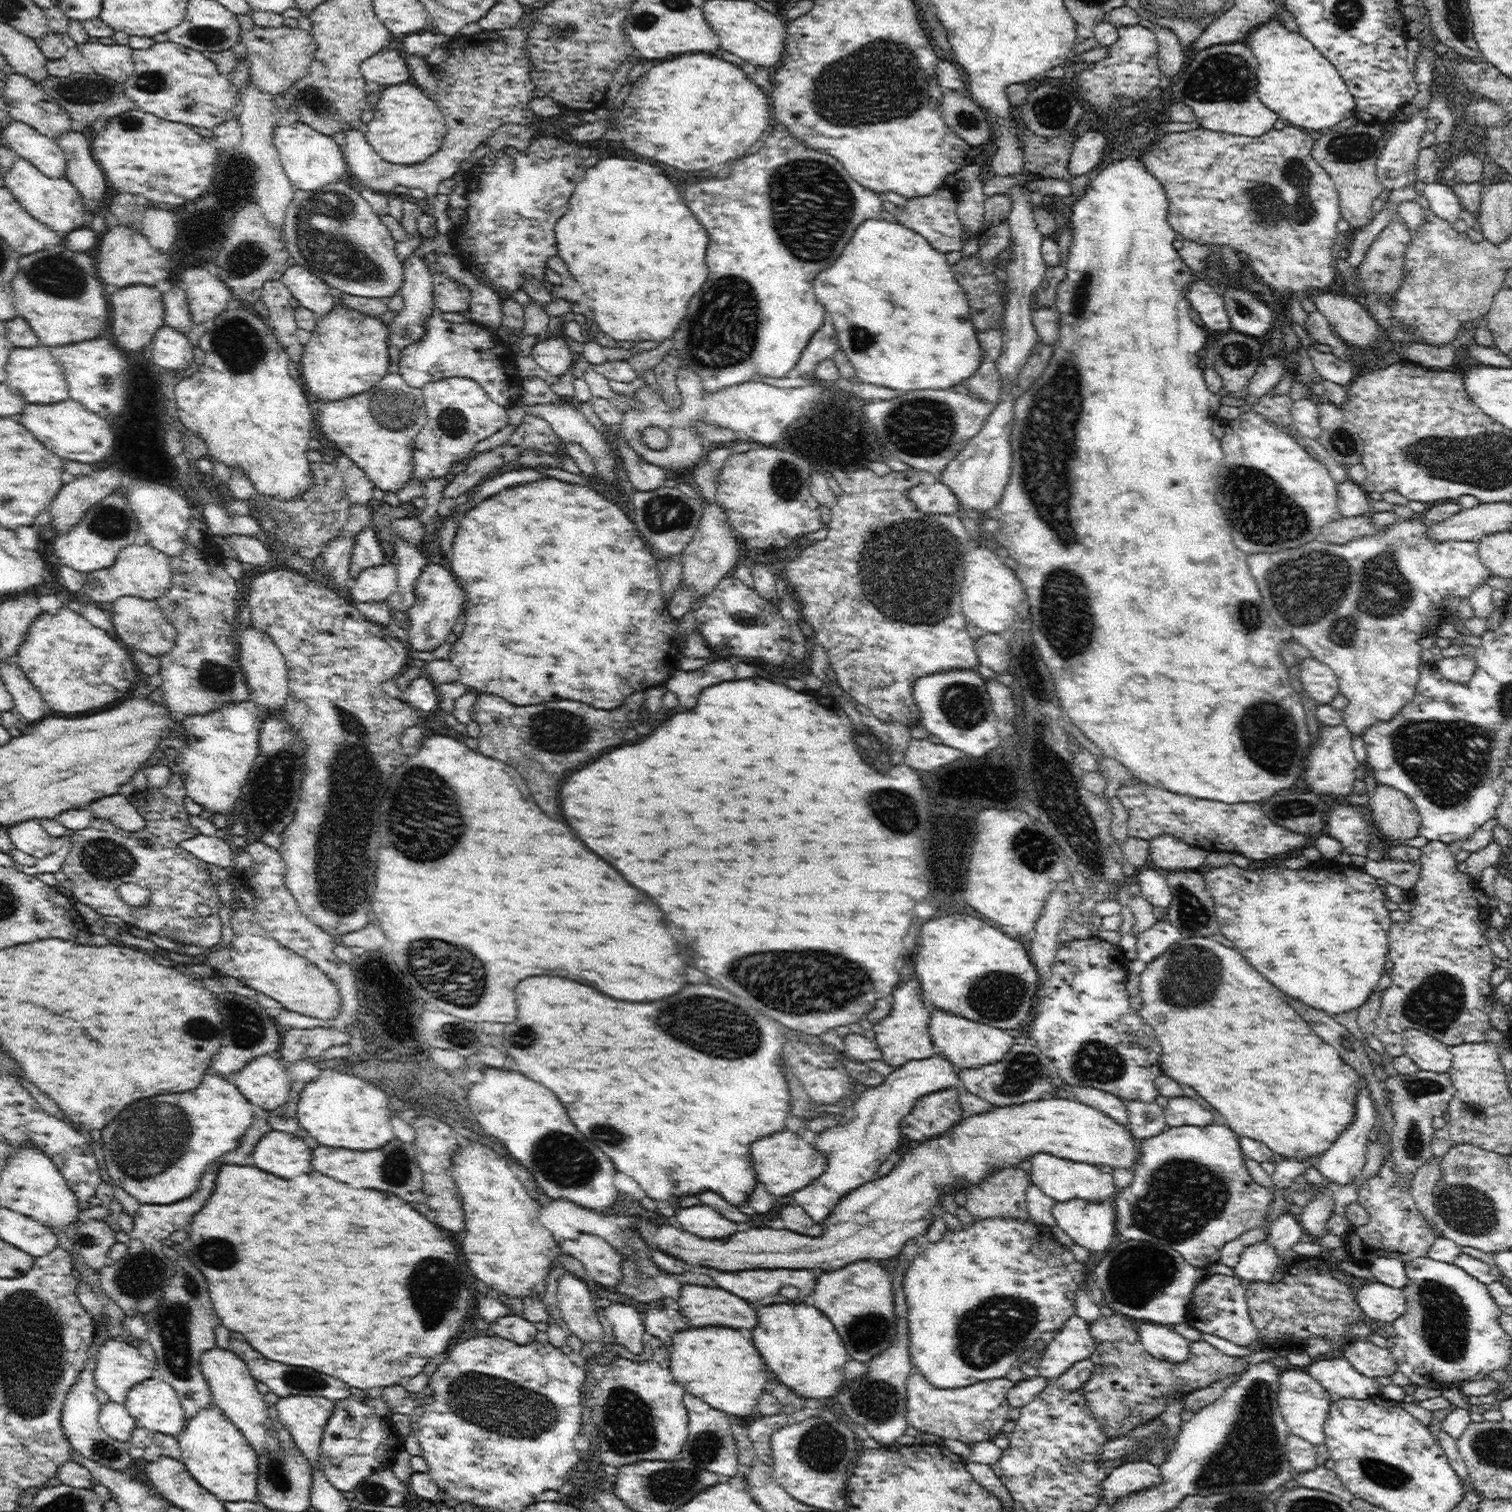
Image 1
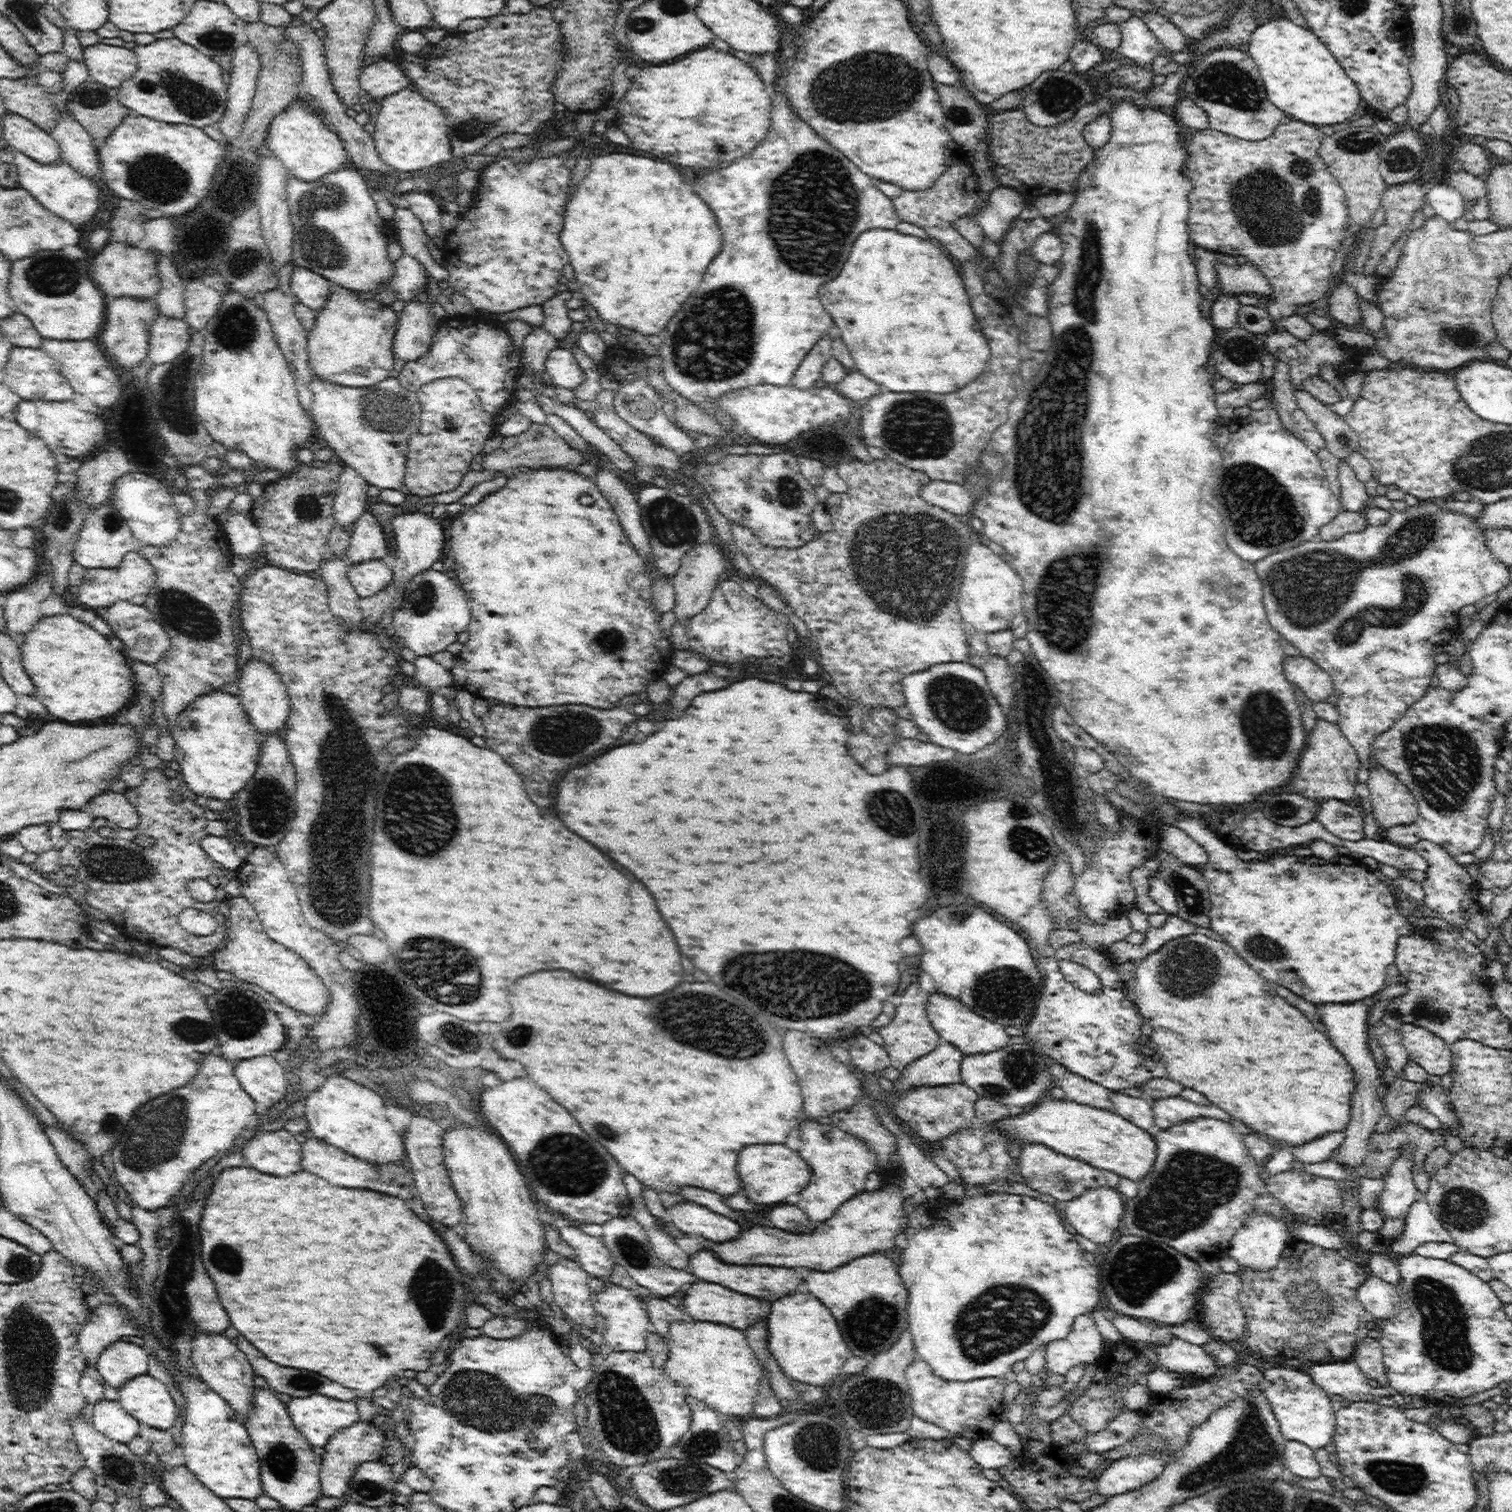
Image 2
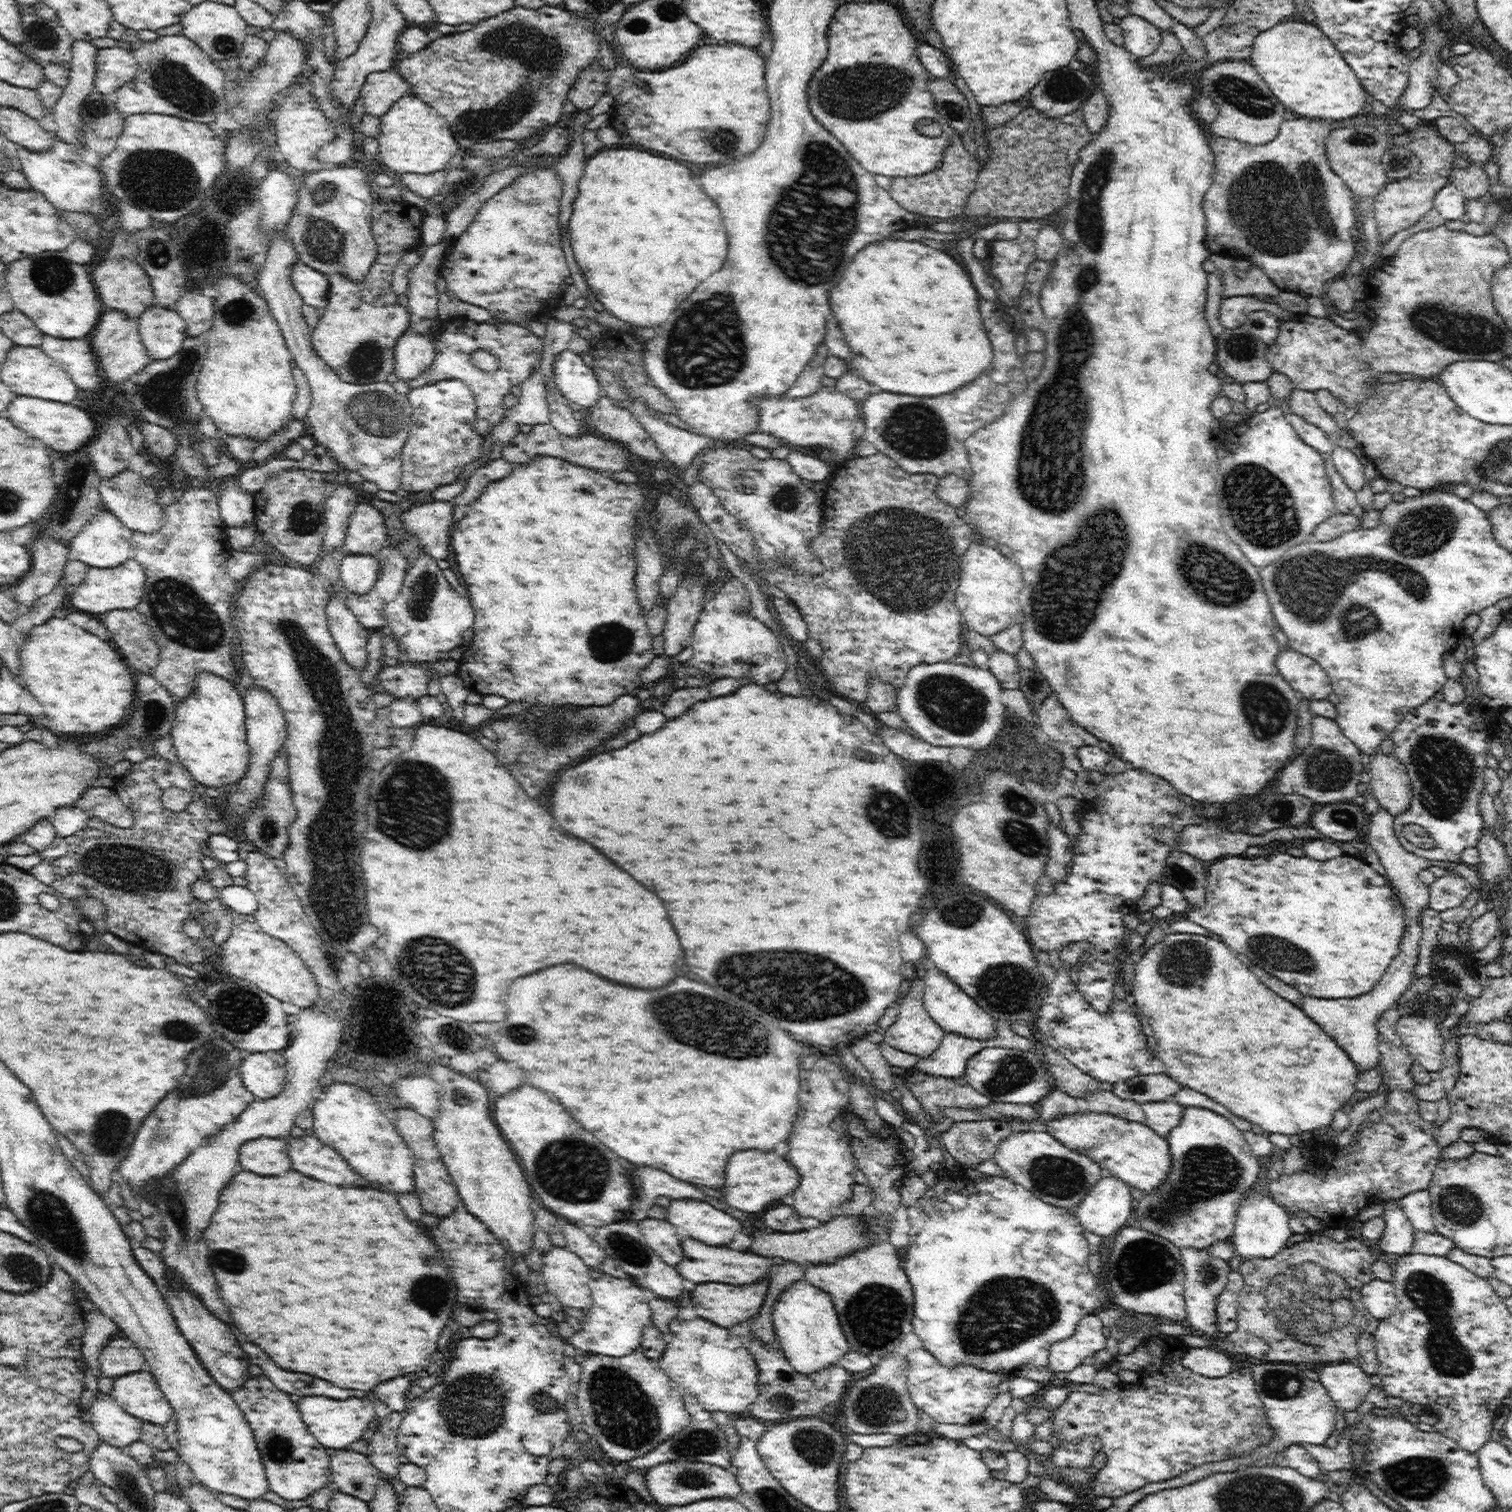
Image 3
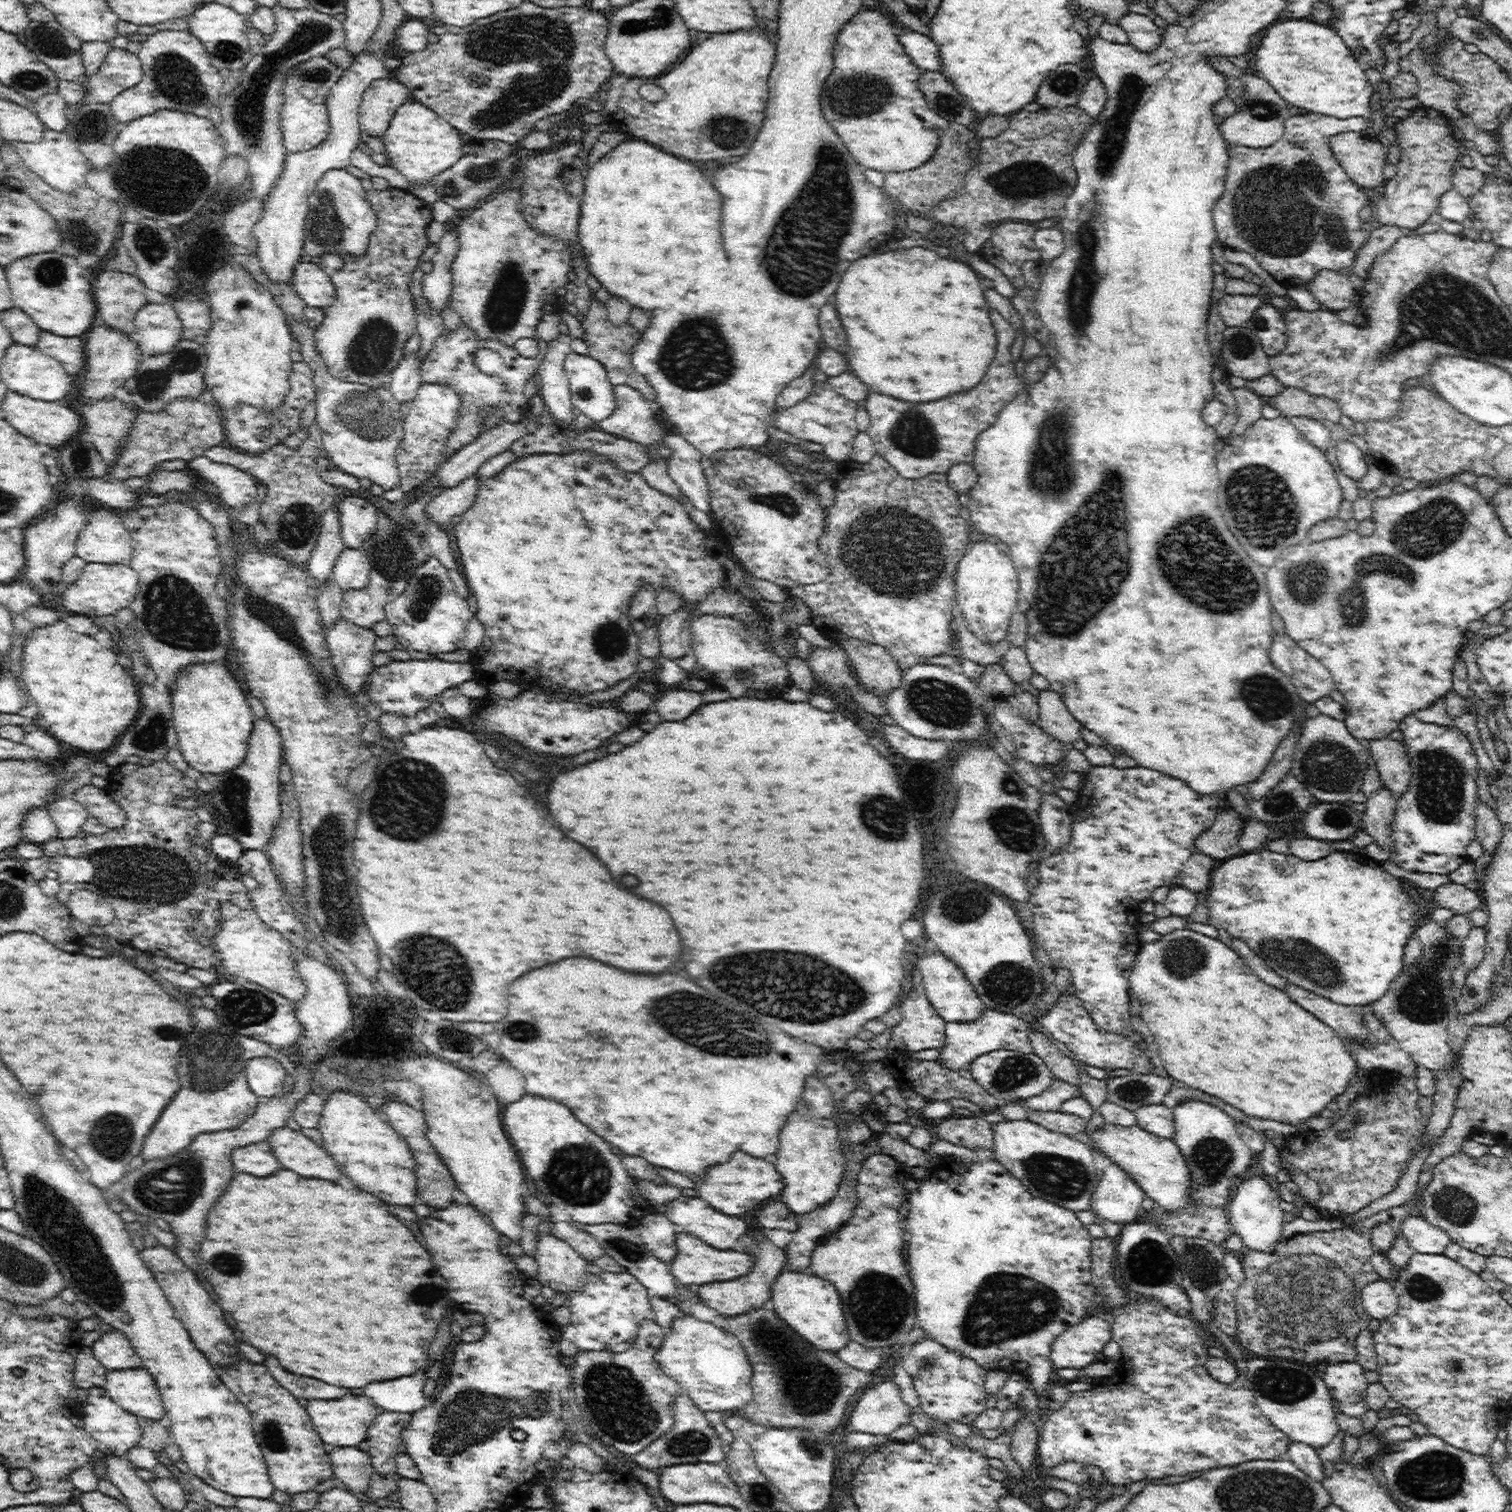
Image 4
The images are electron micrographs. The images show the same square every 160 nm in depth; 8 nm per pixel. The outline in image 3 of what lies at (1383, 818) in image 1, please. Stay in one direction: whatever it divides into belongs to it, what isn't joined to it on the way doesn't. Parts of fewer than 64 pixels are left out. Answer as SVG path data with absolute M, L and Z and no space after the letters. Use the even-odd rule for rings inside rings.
M1378 749L1366 770L1371 778L1370 790L1380 808L1384 808L1394 816L1410 808L1413 795L1411 780L1406 766L1400 763L1392 753L1386 755Z

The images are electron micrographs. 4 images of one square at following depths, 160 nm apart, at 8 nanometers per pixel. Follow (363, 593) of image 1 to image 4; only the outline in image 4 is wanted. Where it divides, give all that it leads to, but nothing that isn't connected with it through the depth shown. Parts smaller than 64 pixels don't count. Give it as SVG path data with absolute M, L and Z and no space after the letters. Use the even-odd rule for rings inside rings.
M346 547L336 559L333 568L333 582L342 588L360 590L369 585L371 564L367 554L360 549Z

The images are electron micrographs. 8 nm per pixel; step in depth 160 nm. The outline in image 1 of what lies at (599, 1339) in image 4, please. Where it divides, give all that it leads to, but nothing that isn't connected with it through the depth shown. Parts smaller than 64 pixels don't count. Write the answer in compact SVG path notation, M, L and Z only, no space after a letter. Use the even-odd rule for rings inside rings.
M619 1301L612 1304L605 1303L604 1309L604 1314L612 1325L617 1344L626 1347L634 1354L640 1354L644 1350L642 1334L646 1331L642 1321L643 1314L632 1305Z

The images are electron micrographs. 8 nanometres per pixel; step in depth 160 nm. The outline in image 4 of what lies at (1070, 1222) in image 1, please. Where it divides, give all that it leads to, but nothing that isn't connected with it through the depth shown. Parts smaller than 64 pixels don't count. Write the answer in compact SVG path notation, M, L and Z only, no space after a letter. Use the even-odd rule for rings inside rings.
M1112 1162L1106 1170L1090 1198L1090 1205L1096 1218L1116 1224L1133 1223L1145 1198L1138 1184Z

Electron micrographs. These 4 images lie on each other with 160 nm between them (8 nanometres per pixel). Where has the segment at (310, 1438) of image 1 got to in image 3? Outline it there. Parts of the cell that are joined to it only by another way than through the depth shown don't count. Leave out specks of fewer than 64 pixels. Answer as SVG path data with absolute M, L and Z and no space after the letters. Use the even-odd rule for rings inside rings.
M322 1396L301 1397L297 1402L300 1417L306 1424L308 1431L325 1448L346 1449L352 1442L362 1438L368 1425L375 1417L376 1400L372 1398L348 1398L348 1400L332 1400Z

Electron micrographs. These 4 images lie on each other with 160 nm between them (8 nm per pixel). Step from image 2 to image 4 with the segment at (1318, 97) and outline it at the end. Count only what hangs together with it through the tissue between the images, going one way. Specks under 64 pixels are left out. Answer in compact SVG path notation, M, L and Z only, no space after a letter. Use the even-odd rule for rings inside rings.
M1310 19L1274 24L1260 40L1256 68L1280 92L1280 96L1296 108L1336 118L1350 118L1356 114L1370 119L1373 111L1368 104L1373 90L1365 70L1348 56L1346 44L1334 30L1306 20Z

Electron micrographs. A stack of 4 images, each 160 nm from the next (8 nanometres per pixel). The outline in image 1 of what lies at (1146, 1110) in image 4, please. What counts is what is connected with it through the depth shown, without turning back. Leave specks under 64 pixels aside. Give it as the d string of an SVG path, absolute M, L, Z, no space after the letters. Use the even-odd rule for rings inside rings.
M1190 1097L1169 1098L1163 1113L1168 1127L1182 1125L1206 1126L1217 1119L1196 1099Z

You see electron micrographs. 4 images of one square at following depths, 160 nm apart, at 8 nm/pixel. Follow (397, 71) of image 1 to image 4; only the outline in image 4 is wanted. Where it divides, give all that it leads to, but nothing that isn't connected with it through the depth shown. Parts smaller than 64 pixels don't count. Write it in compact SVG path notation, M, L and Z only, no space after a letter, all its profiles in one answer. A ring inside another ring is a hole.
M380 78L366 89L359 106L361 132L382 138L396 108L411 99L411 92L397 79Z

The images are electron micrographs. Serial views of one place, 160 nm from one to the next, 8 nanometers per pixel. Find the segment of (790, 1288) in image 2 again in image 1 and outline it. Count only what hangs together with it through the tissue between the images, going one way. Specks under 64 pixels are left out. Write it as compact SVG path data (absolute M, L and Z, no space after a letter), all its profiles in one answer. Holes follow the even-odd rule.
M708 1268L708 1274L714 1278L714 1282L718 1286L722 1286L724 1290L730 1290L732 1294L738 1294L740 1298L752 1302L752 1304L774 1304L774 1302L786 1302L782 1296L780 1296L780 1288L782 1286L796 1286L800 1288L800 1296L796 1302L804 1300L816 1286L816 1276L810 1272L810 1270L738 1270L738 1272L718 1272L714 1268Z

